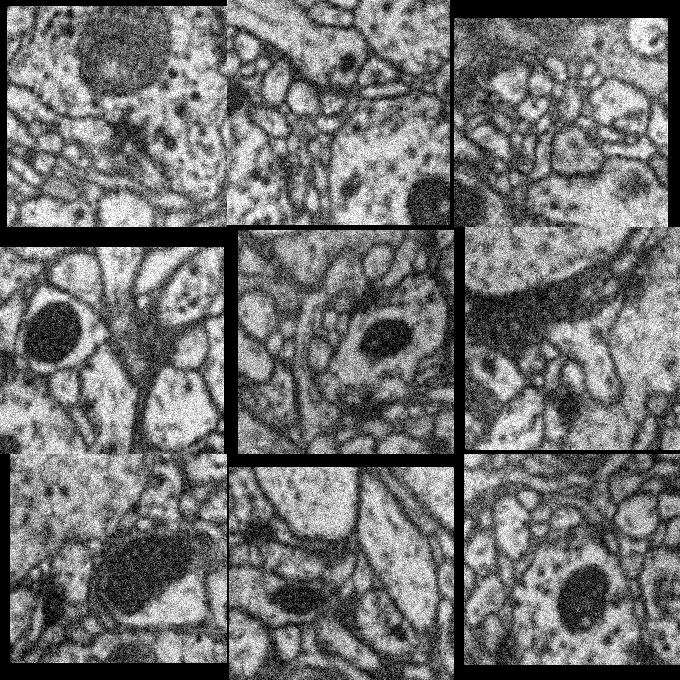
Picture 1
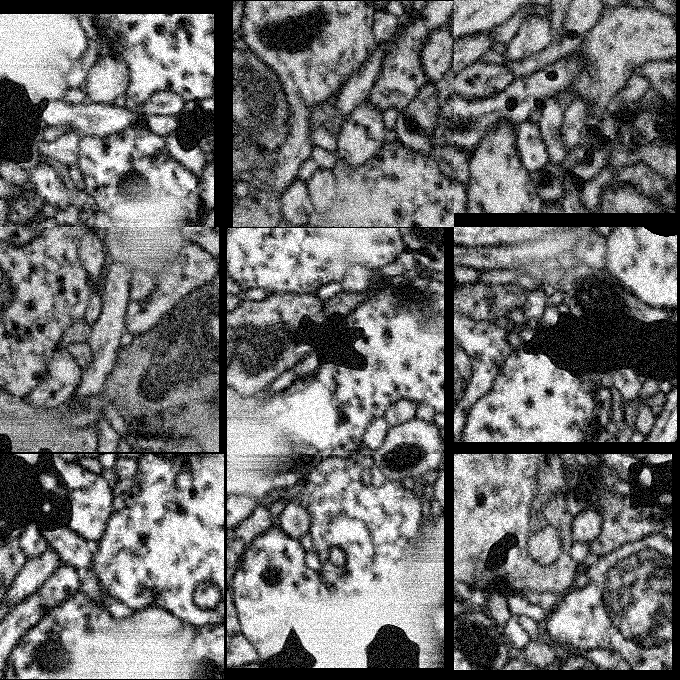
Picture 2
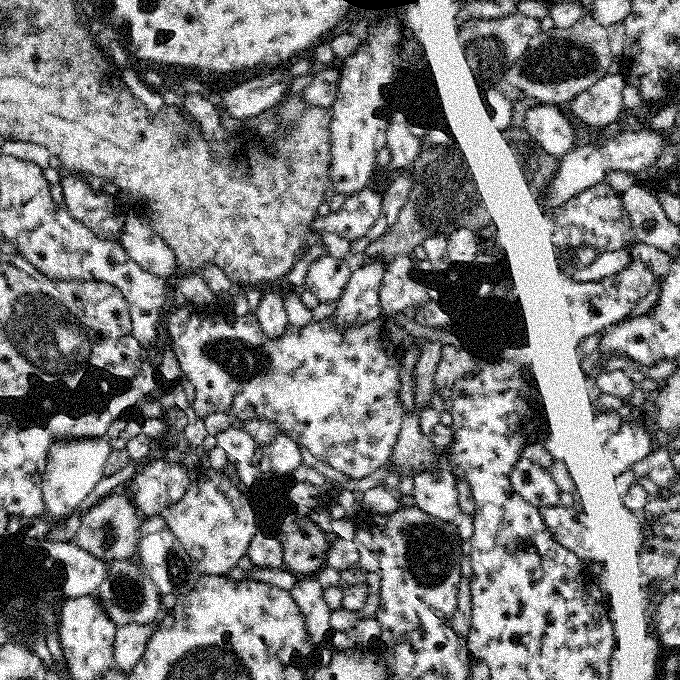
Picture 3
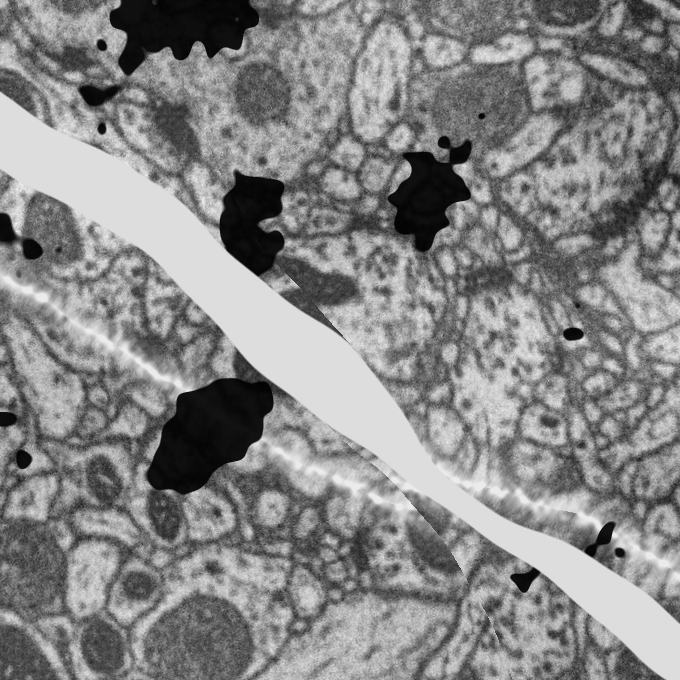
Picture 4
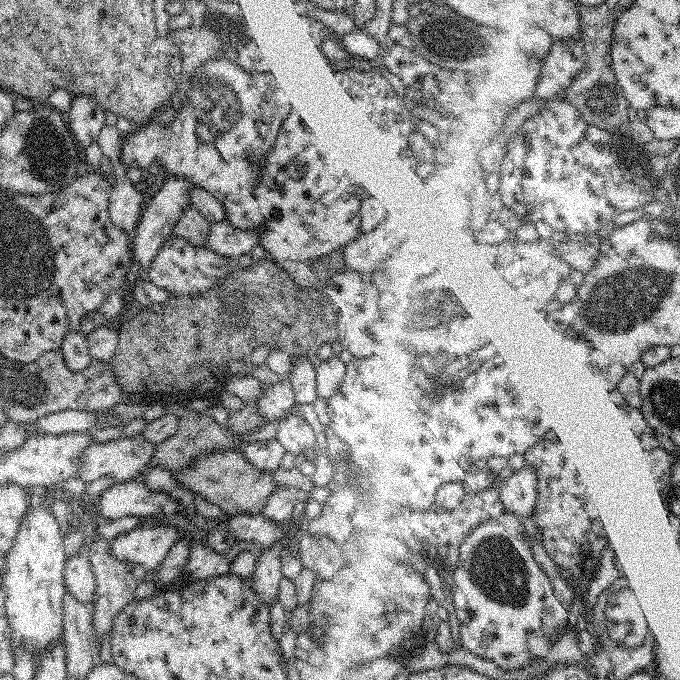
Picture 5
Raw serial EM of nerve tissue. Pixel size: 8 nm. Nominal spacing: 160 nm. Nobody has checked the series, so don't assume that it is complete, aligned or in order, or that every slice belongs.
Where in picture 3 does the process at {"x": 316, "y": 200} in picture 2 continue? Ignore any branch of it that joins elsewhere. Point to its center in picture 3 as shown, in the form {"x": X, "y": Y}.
{"x": 359, "y": 305}

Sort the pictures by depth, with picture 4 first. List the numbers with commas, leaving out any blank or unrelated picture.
4, 3, 1, 5, 2

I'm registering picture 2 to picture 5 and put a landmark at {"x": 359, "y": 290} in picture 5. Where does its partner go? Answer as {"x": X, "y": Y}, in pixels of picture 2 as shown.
{"x": 370, "y": 99}

